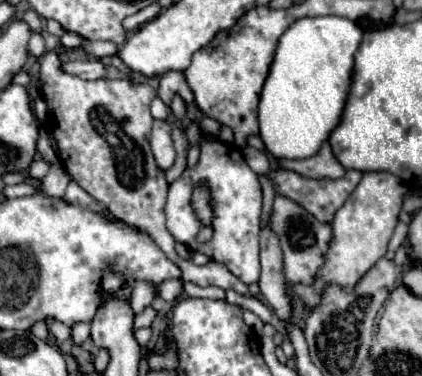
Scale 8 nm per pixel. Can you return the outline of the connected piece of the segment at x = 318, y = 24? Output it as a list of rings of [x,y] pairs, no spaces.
[[[341,16],[299,18],[281,34],[259,102],[259,136],[275,158],[311,158],[335,130],[361,38],[359,24]]]

